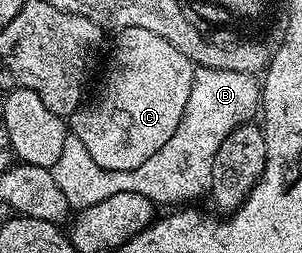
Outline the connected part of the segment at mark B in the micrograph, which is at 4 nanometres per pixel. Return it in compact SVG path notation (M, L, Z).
M194 68L191 95L187 95L187 107L175 135L147 159L131 171L111 171L99 167L83 142L72 135L63 139L63 151L59 159L51 166L53 178L67 195L70 206L78 210L99 203L99 199L108 199L110 195L119 195L131 191L143 195L158 206L181 207L193 203L196 197L208 194L211 190L211 167L215 163L215 151L223 147L223 139L235 131L235 127L254 120L253 112L258 112L261 100L261 81L254 74L239 71L215 71L214 69Z

